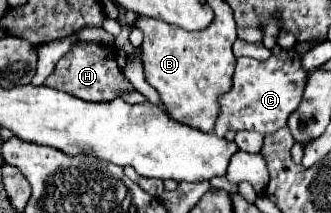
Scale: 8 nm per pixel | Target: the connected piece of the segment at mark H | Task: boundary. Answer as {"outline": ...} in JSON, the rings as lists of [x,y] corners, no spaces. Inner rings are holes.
{"outline":[[[76,41],[72,49],[58,61],[56,69],[46,77],[44,81],[46,87],[58,89],[64,93],[70,93],[78,99],[84,101],[114,101],[126,91],[134,91],[132,83],[124,77],[116,63],[116,47],[112,45],[100,45],[100,43],[86,43],[86,41]]]}

